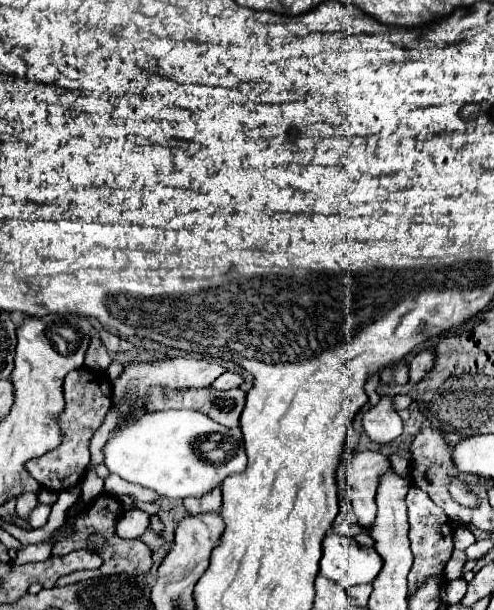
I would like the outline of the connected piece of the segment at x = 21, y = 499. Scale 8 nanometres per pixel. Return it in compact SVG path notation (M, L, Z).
M34 492L16 496L16 512L18 512L18 516L20 516L22 520L26 520L28 514L30 514L30 510L32 510L36 504L38 504L38 500L36 500L36 494L34 494Z

